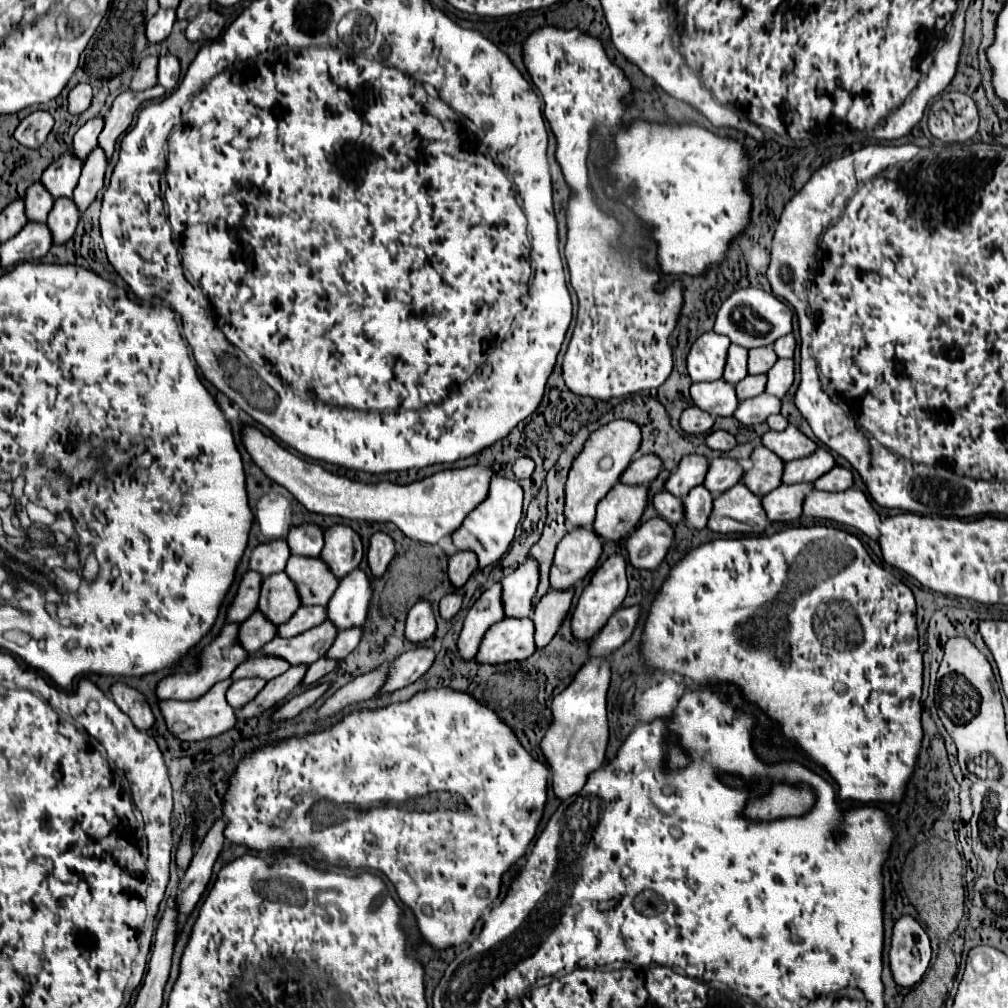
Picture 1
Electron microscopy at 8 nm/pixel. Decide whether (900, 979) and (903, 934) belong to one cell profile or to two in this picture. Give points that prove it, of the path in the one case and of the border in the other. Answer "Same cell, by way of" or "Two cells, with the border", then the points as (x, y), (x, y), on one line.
Same cell, by way of (895, 956)

